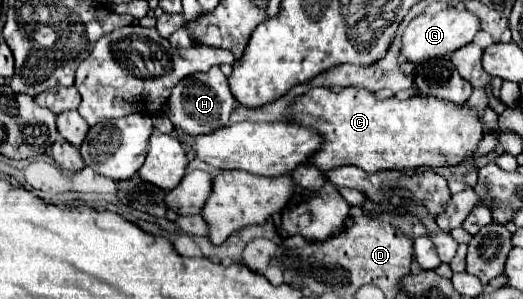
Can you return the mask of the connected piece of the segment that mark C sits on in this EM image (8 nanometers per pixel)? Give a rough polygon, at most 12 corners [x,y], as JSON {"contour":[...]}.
{"contour":[[314,88],[294,122],[322,172],[458,166],[478,110],[422,94]]}

